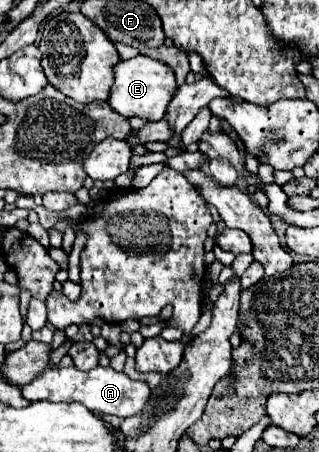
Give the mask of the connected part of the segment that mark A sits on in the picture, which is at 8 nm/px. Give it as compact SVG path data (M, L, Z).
M97 366L91 372L83 372L79 368L51 368L43 376L37 376L31 384L23 386L23 396L27 400L49 400L49 402L81 402L91 412L111 414L119 418L135 416L145 410L151 400L151 388L147 382L131 380L123 372L113 370L111 366Z

